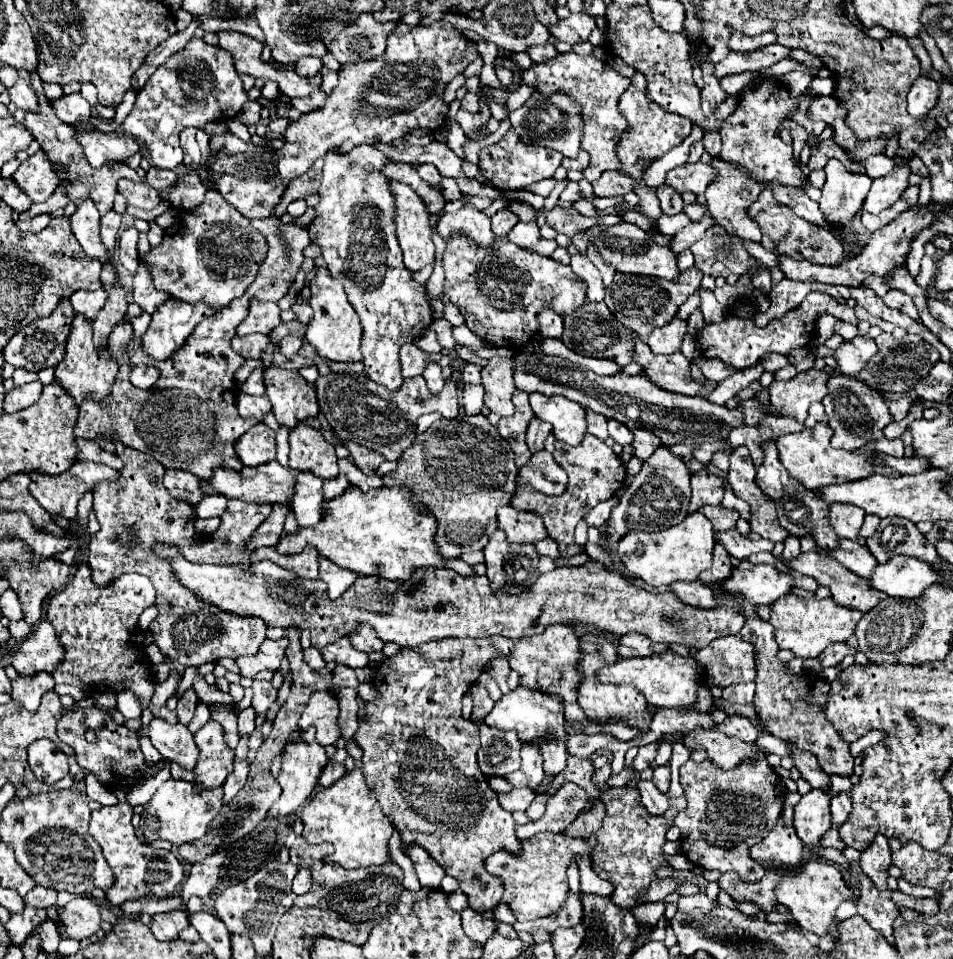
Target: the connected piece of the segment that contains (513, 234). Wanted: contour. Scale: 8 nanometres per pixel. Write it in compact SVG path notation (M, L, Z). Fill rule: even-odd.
M517 223L513 227L513 231L509 231L507 239L511 243L523 247L523 249L533 249L539 255L545 255L545 257L549 257L557 249L555 241L547 241L547 239L541 237L539 227L535 223Z

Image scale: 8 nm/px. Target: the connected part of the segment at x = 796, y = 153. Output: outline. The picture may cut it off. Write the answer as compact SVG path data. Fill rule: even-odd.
M784 121L783 123L781 123L779 126L779 130L783 130L786 127L791 128L790 133L793 139L793 158L800 169L803 171L803 173L808 176L810 173L810 169L800 161L800 152L805 146L805 142L808 136L807 131L798 124L789 124L789 121Z

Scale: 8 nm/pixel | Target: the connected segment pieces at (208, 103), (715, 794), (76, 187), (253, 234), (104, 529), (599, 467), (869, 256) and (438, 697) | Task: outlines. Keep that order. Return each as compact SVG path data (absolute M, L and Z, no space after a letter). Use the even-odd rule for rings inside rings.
M193 37L187 49L169 57L137 93L133 111L123 121L123 131L143 141L151 155L151 165L159 169L175 169L183 161L179 133L185 127L203 129L211 121L233 119L247 93L233 67L233 59L225 49L207 45L203 39Z
M757 753L751 761L743 761L739 767L731 771L723 771L711 759L705 759L701 763L689 759L681 767L681 787L687 797L687 809L681 811L673 819L673 823L681 829L681 851L687 855L687 859L703 869L719 869L723 873L735 871L743 881L759 881L765 871L761 865L749 859L749 847L759 843L773 829L783 811L783 801L787 795L787 787L783 785L775 769L767 763L767 759L761 753Z
M31 73L31 79L33 79L33 87L39 95L39 103L41 103L41 113L39 115L31 115L27 113L25 117L25 127L27 131L33 135L33 139L41 145L41 149L45 149L43 153L47 155L47 159L51 161L51 167L53 167L53 173L57 173L57 181L59 181L59 187L65 187L67 191L67 197L71 203L75 205L81 205L85 199L91 199L101 216L107 214L113 209L113 203L117 194L117 179L121 177L129 177L131 181L135 183L147 183L145 177L139 177L135 169L127 167L125 163L117 163L117 165L105 165L105 169L93 169L83 153L81 153L81 145L77 145L77 135L73 131L71 125L63 123L61 119L57 119L57 115L53 113L53 109L49 107L49 99L43 95L43 89L41 89L41 79L37 73Z
M209 189L205 201L197 209L181 213L175 225L165 231L163 243L151 247L151 253L145 255L143 261L153 269L157 289L165 289L169 295L191 305L205 303L211 309L221 311L233 299L245 293L245 289L257 277L265 253L265 237L247 217L241 217L241 213L227 203L219 191ZM235 265L239 265L239 271L235 271Z
M125 449L121 459L121 479L109 485L97 485L93 491L93 509L101 525L99 533L91 535L89 543L93 581L97 585L105 585L123 573L141 573L149 577L157 589L155 607L159 609L159 615L151 623L149 631L163 653L169 659L179 661L183 667L199 667L203 663L215 663L221 657L237 659L241 655L257 653L265 641L265 621L257 617L237 617L203 601L195 591L189 591L175 577L171 563L157 557L153 547L157 543L175 545L179 553L191 563L251 565L253 551L247 547L247 543L257 527L269 517L271 505L233 499L231 511L225 511L225 525L221 525L221 529L227 529L227 535L221 531L213 535L201 535L195 529L193 507L165 493L165 487L161 485L165 469L161 463L153 461L153 457L145 457L145 453L133 453L133 449Z
M587 433L585 439L583 439L579 445L575 445L575 447L565 445L565 443L561 445L561 443L557 441L557 443L555 443L553 457L555 457L555 461L567 471L567 475L569 475L569 485L567 485L567 489L565 489L565 493L563 493L561 497L545 497L545 495L535 493L535 495L533 495L535 499L529 501L529 503L533 503L533 507L529 505L529 509L537 511L537 513L541 515L541 519L543 519L543 523L545 523L549 535L551 535L551 537L557 541L557 545L559 545L561 557L569 558L585 550L584 547L577 545L575 539L573 539L573 531L575 531L577 523L579 523L579 521L583 519L583 515L589 513L599 501L607 501L607 499L611 499L611 497L615 495L615 491L623 485L625 467L623 467L623 461L619 461L619 457L613 453L613 449L611 449L609 445L605 445L601 439L597 439L597 437L589 435L589 433Z
M913 207L907 209L905 213L901 213L901 217L897 217L897 221L891 221L889 225L877 229L871 237L871 241L865 245L865 249L849 259L849 261L841 261L841 265L835 267L823 267L823 265L815 265L809 261L795 261L789 259L785 255L777 255L777 267L783 271L783 275L791 281L819 281L819 283L827 283L827 285L847 285L847 287L859 287L869 275L885 275L889 273L893 267L897 265L905 265L905 253L909 253L909 243L913 241L913 237L927 225L933 223L933 215L927 207Z
M507 637L483 639L441 639L429 641L413 649L403 649L397 657L383 661L373 677L377 699L367 703L367 717L355 733L355 743L363 749L363 775L369 787L375 789L385 815L391 819L403 845L421 845L447 875L459 879L459 887L469 895L475 911L485 913L501 903L503 879L487 873L485 859L495 851L507 851L517 857L523 853L521 839L513 833L515 819L497 801L497 791L491 789L487 777L477 767L477 752L481 747L479 729L471 719L461 715L461 699L479 679L491 659L509 657L513 641ZM453 773L453 783L447 785L447 775Z

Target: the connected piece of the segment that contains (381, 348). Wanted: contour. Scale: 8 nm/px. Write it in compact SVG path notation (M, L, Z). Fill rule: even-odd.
M357 145L349 153L327 151L319 187L321 199L313 207L317 215L307 229L311 241L323 249L331 275L343 281L345 295L361 319L365 375L387 389L399 389L403 383L399 347L415 341L431 325L433 315L425 287L417 285L403 265L395 237L395 195L383 173L387 163L391 161L371 145Z

